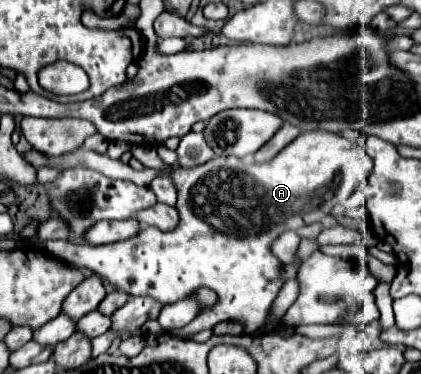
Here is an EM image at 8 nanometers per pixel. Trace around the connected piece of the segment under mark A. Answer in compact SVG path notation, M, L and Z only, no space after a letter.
M308 131L300 133L268 163L244 163L236 157L214 157L194 169L178 167L172 173L172 179L178 187L180 223L174 231L164 232L164 239L162 231L142 227L140 235L120 243L86 245L80 241L48 241L36 245L42 251L48 251L48 255L56 255L56 259L64 259L66 263L104 275L112 285L132 297L152 297L162 305L180 301L198 287L210 287L218 293L218 305L196 317L196 333L212 329L222 321L238 321L242 323L244 333L250 335L268 321L270 305L282 287L282 265L272 255L270 243L284 231L296 231L304 225L322 221L330 215L334 205L342 203L356 191L370 171L372 159L364 151L364 145L352 143L346 137L328 131Z

